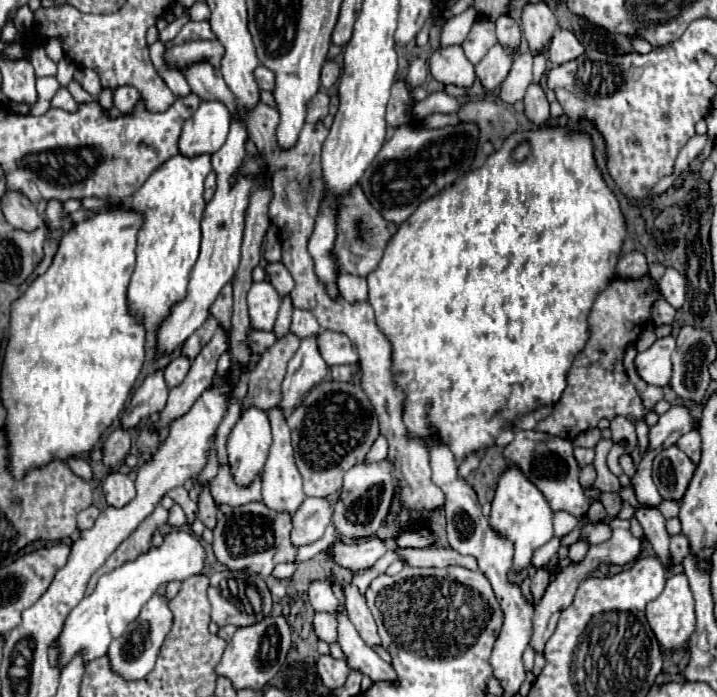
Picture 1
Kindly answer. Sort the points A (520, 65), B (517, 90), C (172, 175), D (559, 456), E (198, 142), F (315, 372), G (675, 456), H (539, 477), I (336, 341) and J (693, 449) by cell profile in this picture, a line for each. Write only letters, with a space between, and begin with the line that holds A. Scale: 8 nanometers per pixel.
A B
C
D H
E
F
G
I
J

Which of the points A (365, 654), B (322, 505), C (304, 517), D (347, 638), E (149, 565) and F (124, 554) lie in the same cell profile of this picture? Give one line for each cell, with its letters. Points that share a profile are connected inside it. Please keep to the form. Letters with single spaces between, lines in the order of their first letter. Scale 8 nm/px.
A D
B C
E
F

